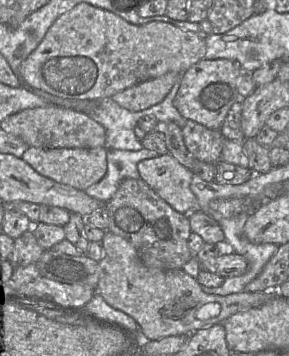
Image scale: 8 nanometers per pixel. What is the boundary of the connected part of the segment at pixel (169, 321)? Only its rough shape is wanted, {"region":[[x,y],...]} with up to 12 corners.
{"region":[[106,230],[95,292],[148,340],[190,335],[272,292],[206,294]]}

